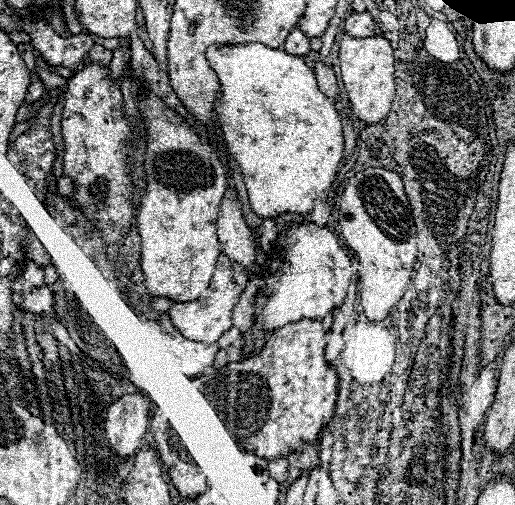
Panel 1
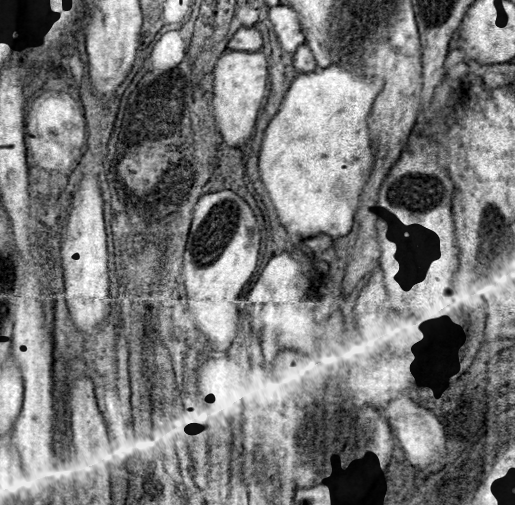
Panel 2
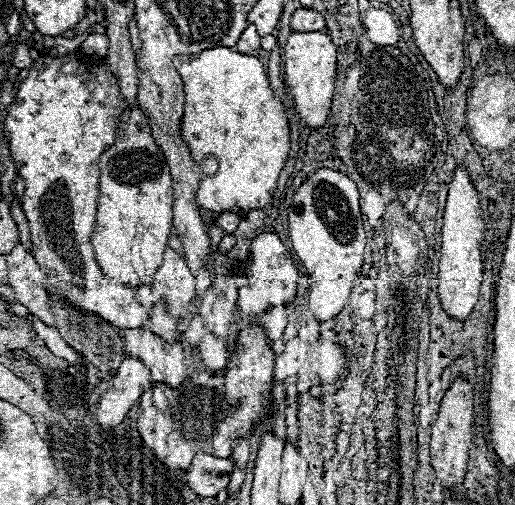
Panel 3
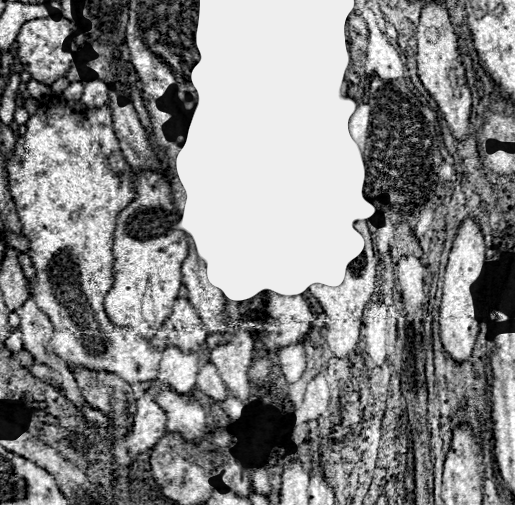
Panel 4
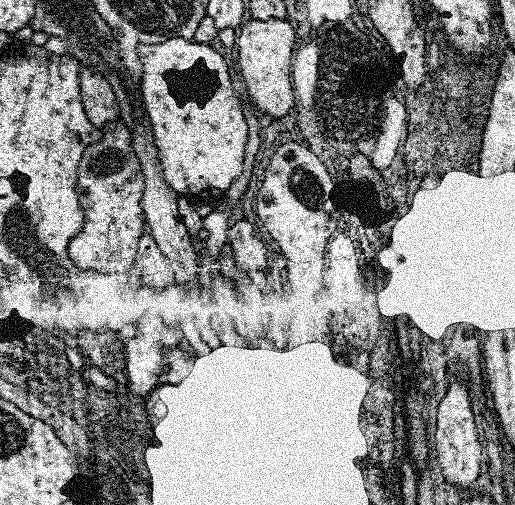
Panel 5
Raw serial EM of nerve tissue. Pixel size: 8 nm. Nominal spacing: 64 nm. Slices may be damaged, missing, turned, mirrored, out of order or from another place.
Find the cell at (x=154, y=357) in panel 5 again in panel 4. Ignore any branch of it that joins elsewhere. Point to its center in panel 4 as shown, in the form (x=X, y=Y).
(x=149, y=423)

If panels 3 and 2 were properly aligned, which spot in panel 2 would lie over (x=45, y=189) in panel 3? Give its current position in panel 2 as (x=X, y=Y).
(x=504, y=215)

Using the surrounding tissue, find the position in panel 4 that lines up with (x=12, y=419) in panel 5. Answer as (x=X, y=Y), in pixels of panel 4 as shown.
(x=20, y=468)

